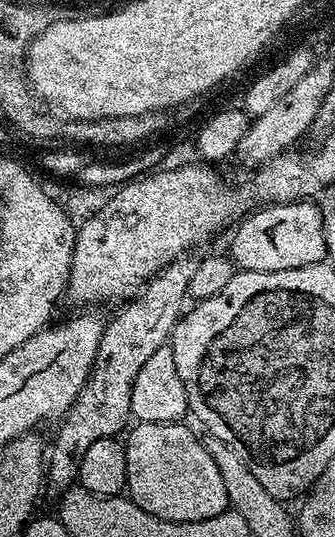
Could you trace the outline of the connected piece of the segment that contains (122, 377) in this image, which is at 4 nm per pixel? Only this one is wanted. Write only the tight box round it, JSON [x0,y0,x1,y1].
[46,253,201,484]

